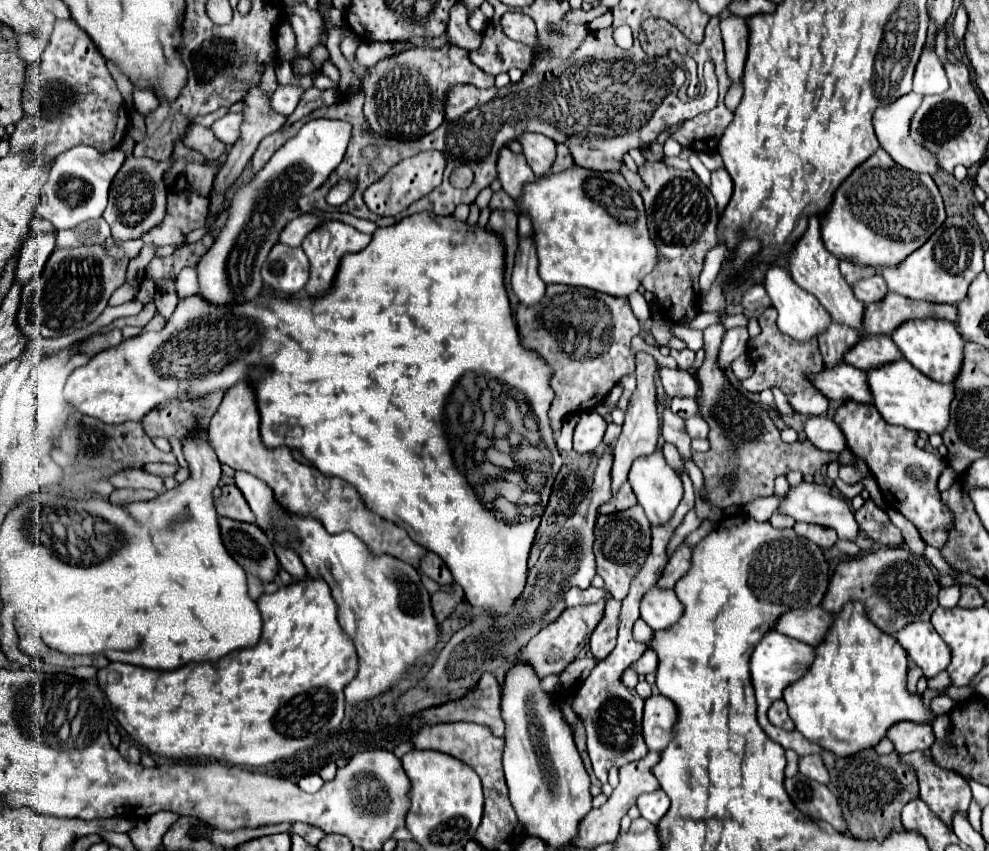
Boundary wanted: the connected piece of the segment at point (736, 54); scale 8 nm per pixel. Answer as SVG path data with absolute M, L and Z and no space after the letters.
M726 16L720 20L724 48L726 48L726 70L732 82L736 84L742 78L746 56L748 56L748 38L750 30L746 18L740 16Z

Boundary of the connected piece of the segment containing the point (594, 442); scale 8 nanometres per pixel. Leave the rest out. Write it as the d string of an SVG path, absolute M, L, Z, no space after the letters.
M596 410L584 412L574 430L574 450L578 454L594 452L604 438L604 430L606 430L606 422Z

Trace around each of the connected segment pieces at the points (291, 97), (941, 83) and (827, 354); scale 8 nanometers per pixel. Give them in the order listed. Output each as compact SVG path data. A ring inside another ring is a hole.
M278 86L278 90L272 94L270 108L274 108L274 112L278 112L278 114L290 116L294 112L302 92L304 90L298 86Z
M924 48L920 62L914 72L914 92L920 96L930 96L930 94L942 94L948 88L948 78L938 62L938 56L932 48Z
M832 322L830 328L818 336L824 366L834 368L834 364L838 364L838 360L844 362L846 348L852 348L858 340L860 338L858 338L858 332L854 328L846 328L842 324Z

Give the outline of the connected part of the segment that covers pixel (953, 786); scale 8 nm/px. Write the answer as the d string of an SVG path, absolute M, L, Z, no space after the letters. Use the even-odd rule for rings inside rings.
M912 752L900 758L916 770L916 776L920 780L920 798L942 822L950 826L950 816L954 816L958 808L962 808L962 812L968 812L972 792L966 778L954 770L940 768L922 752Z

